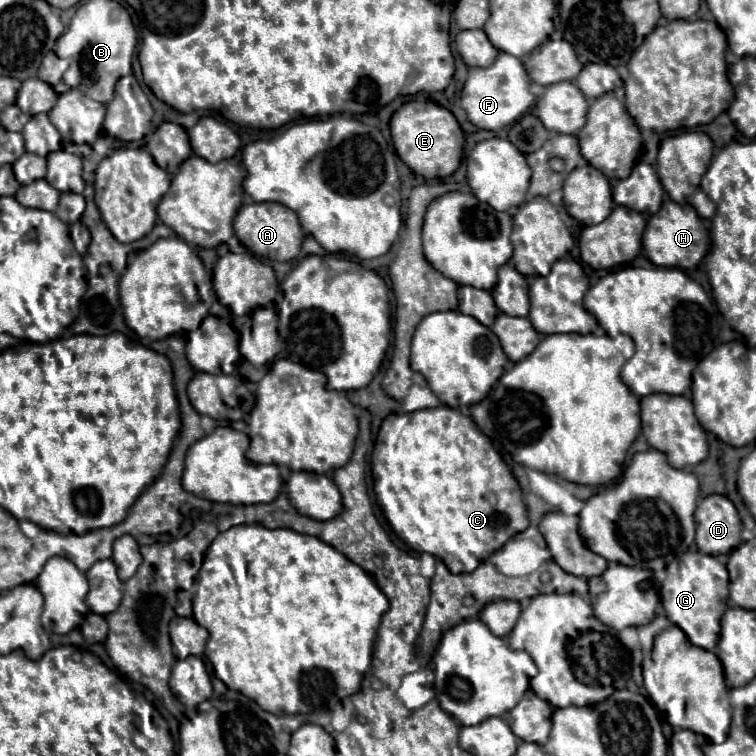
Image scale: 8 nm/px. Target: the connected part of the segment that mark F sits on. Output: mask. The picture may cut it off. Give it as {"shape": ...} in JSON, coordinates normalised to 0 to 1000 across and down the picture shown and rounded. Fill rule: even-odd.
{"shape":[[[661,69],[656,82],[646,90],[622,90],[619,106],[611,116],[611,143],[619,151],[619,159],[640,172],[661,172],[683,161],[704,138],[706,127],[698,119],[701,103],[683,74]]]}

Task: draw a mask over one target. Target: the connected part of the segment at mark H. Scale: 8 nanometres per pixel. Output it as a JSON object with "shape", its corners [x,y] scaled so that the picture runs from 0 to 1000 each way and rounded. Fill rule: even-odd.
{"shape":[[[878,265],[873,280],[868,280],[852,304],[849,312],[849,325],[860,341],[862,349],[868,352],[881,352],[881,354],[899,354],[899,357],[915,357],[923,354],[931,336],[939,328],[939,312],[934,299],[929,296],[926,286],[913,270],[897,270],[892,265]]]}

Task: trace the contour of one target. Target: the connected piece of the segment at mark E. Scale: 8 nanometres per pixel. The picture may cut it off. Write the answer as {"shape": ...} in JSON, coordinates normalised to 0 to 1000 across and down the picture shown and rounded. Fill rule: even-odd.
{"shape":[[[542,132],[519,151],[516,172],[519,172],[519,188],[521,188],[526,206],[532,209],[532,214],[537,220],[542,220],[542,225],[548,230],[556,230],[563,238],[590,235],[608,220],[614,175],[595,146],[579,140],[569,132],[561,132],[561,135]],[[550,140],[556,140],[556,143],[550,143]]]}

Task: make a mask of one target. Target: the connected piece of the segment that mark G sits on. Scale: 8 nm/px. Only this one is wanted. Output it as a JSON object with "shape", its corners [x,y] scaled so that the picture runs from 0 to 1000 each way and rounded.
{"shape":[[[910,728],[882,747],[881,770],[873,778],[881,817],[899,828],[918,854],[944,860],[952,841],[952,817],[963,796],[963,754],[948,737]]]}

